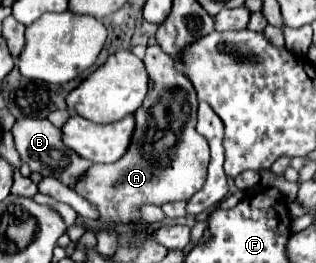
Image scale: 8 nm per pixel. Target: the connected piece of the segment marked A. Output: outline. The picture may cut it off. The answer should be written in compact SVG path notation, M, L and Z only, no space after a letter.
M158 44L148 46L144 66L150 78L150 92L134 112L136 130L128 152L114 164L94 164L76 184L76 192L94 202L98 206L100 220L106 222L126 224L140 220L140 204L162 206L172 200L190 200L206 182L206 168L210 162L208 142L196 132L194 122L186 122L182 126L166 156L162 150L156 150L156 136L162 136L158 134L158 120L196 120L198 100L192 82L176 70L174 60Z

